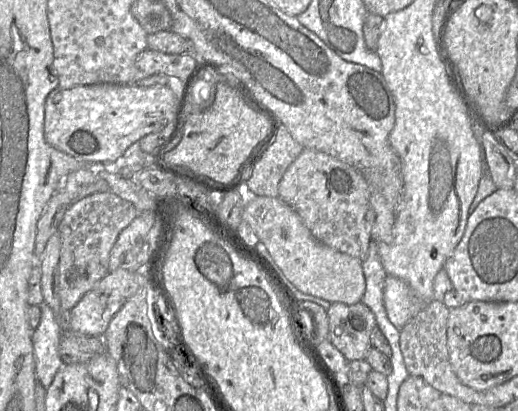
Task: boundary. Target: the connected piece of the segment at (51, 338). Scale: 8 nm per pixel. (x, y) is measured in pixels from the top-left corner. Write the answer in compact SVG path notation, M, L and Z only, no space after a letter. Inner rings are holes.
M45 302L38 306L42 312L41 320L32 336L36 379L45 389L48 389L64 365L59 355L61 328L51 308Z

